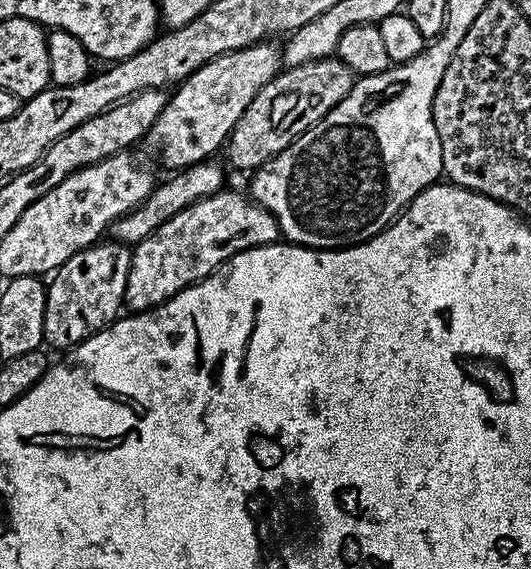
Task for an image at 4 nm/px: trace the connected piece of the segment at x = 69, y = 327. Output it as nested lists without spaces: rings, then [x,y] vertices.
[[[97,242],[74,254],[51,277],[44,315],[45,345],[71,350],[121,315],[125,307],[124,291],[130,274],[132,248],[119,242],[104,243]]]

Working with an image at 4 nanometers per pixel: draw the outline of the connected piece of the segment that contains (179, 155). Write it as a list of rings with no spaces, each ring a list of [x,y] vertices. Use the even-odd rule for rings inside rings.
[[[272,42],[252,44],[206,62],[194,74],[175,85],[173,96],[164,101],[162,114],[149,130],[146,140],[160,151],[160,160],[168,170],[183,170],[192,164],[203,164],[215,157],[216,151],[225,147],[238,118],[254,102],[258,90],[275,78],[282,68],[282,52]]]

